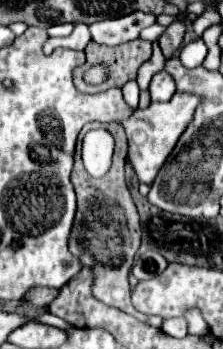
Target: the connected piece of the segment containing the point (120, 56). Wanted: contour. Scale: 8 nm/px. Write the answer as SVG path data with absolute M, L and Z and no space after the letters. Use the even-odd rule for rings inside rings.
M136 39L132 43L109 47L90 41L84 52L86 63L73 71L73 81L80 92L95 93L112 87L122 88L128 81L136 79L139 67L146 61L146 53L152 53L152 43ZM98 64L107 67L108 78L100 86L91 86L85 82L84 73Z

